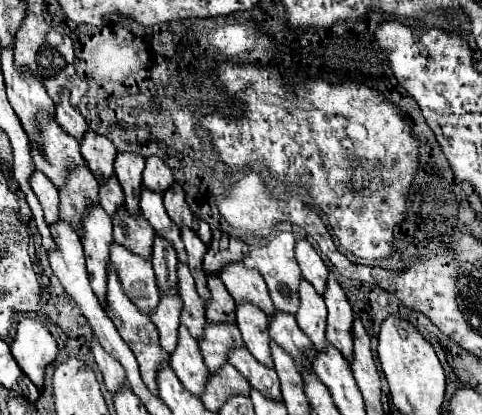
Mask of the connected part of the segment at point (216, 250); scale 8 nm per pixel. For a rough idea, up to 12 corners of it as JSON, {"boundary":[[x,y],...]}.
{"boundary":[[212,232],[204,254],[204,272],[216,274],[226,262],[242,260],[248,250],[228,244],[222,232]]}

